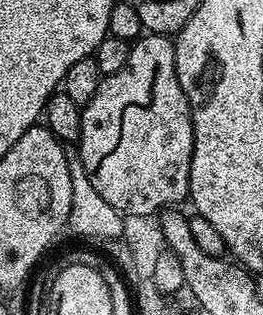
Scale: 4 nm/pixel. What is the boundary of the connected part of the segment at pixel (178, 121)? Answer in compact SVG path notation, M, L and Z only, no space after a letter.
M145 34L131 44L132 52L128 58L128 64L118 73L106 75L101 78L98 85L98 93L90 97L88 103L82 107L82 133L78 144L78 158L82 161L86 177L90 177L90 185L94 185L94 190L106 200L121 215L146 215L155 216L157 213L175 208L180 202L189 198L188 182L190 181L190 161L192 160L192 150L194 149L194 129L192 128L192 106L188 103L186 93L182 93L182 85L178 81L176 72L176 49L173 40L167 35Z

